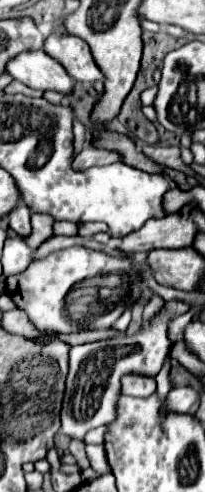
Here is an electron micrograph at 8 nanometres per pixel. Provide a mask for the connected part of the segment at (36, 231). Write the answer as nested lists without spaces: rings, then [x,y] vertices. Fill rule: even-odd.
[[[33,213],[31,215],[31,237],[25,237],[25,243],[31,247],[31,249],[37,249],[43,241],[47,241],[51,235],[53,235],[53,219],[49,215],[41,215],[41,213]]]

